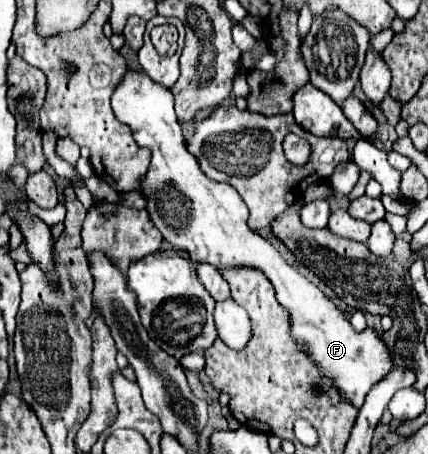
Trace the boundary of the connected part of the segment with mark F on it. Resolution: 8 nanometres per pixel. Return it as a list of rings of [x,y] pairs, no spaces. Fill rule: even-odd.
[[[128,69],[122,83],[112,93],[112,109],[116,119],[130,127],[136,143],[140,147],[150,147],[152,151],[150,169],[140,191],[148,199],[150,219],[160,229],[164,241],[186,251],[194,263],[210,263],[218,269],[254,267],[262,271],[274,285],[278,303],[288,313],[290,335],[294,341],[304,347],[304,353],[316,363],[320,375],[332,379],[340,397],[360,409],[368,391],[394,369],[386,343],[382,343],[382,333],[372,327],[354,331],[348,317],[332,299],[290,267],[264,237],[248,227],[248,209],[238,191],[228,187],[228,183],[208,179],[196,157],[188,153],[174,113],[174,97],[170,89],[154,83],[144,73]],[[172,189],[176,191],[176,197],[168,197],[172,195]]]

